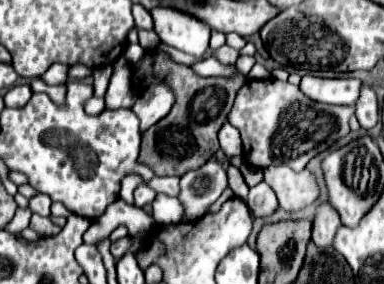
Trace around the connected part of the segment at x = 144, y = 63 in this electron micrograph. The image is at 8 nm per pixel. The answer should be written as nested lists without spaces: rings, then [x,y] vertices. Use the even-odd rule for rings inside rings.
[[[161,50],[145,52],[145,56],[131,66],[131,80],[141,80],[137,84],[139,86],[137,90],[145,90],[145,78],[165,78],[165,82],[175,92],[175,104],[165,118],[161,118],[153,128],[149,128],[143,134],[139,162],[149,166],[155,172],[155,176],[183,176],[185,172],[203,166],[211,158],[215,148],[219,148],[217,132],[227,120],[233,100],[239,88],[247,82],[247,78],[239,72],[231,78],[225,76],[203,78],[197,76],[193,68],[173,62]],[[143,144],[147,154],[143,152]]]

